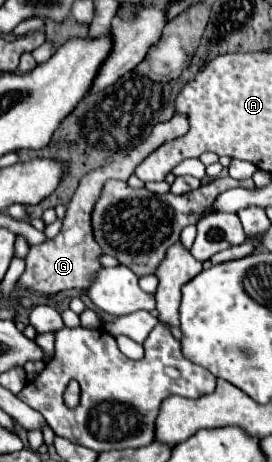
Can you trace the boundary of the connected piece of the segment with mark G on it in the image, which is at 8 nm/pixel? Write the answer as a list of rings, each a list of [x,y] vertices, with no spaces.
[[[183,113],[173,115],[169,121],[157,123],[153,127],[151,135],[141,145],[137,145],[131,153],[127,153],[123,159],[111,161],[105,167],[87,173],[81,179],[77,191],[75,191],[75,195],[69,203],[69,209],[67,209],[67,215],[65,215],[65,221],[63,221],[63,227],[61,227],[59,235],[55,239],[51,239],[49,243],[45,241],[41,245],[31,247],[31,251],[27,255],[27,269],[21,275],[21,279],[17,281],[17,291],[23,293],[25,289],[33,289],[37,295],[49,295],[49,293],[59,293],[59,291],[67,291],[67,289],[87,289],[93,283],[95,275],[103,269],[103,265],[99,263],[99,257],[103,255],[103,251],[101,251],[99,243],[93,237],[93,227],[91,227],[91,213],[93,213],[93,207],[95,207],[95,203],[97,203],[97,199],[103,191],[103,185],[109,179],[127,181],[129,175],[135,171],[135,167],[147,155],[151,155],[163,143],[183,137],[187,131],[189,131],[189,117],[183,115]]]

